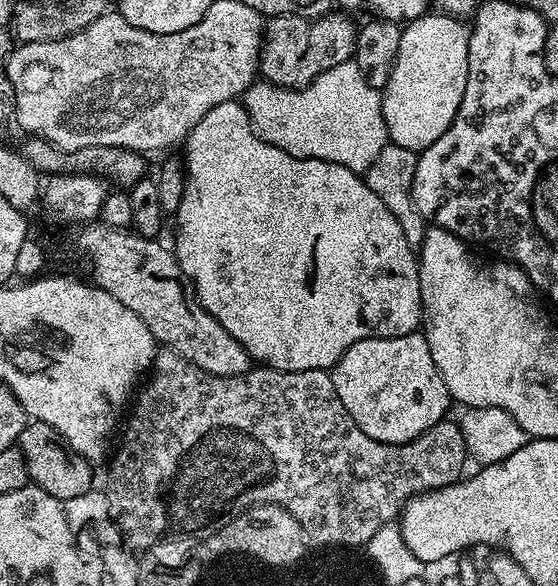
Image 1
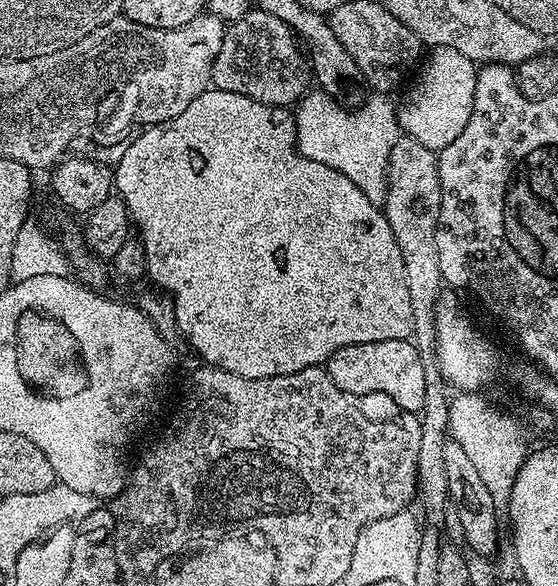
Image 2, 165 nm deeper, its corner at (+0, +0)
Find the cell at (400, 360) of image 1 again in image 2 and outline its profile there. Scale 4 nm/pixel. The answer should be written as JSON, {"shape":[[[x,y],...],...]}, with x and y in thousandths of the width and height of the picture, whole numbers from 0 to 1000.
{"shape":[[[737,578],[620,590],[591,609],[584,626],[595,650],[629,676],[651,679],[683,669],[711,689],[711,698],[740,706],[751,705],[760,695],[763,679],[760,619]]]}

